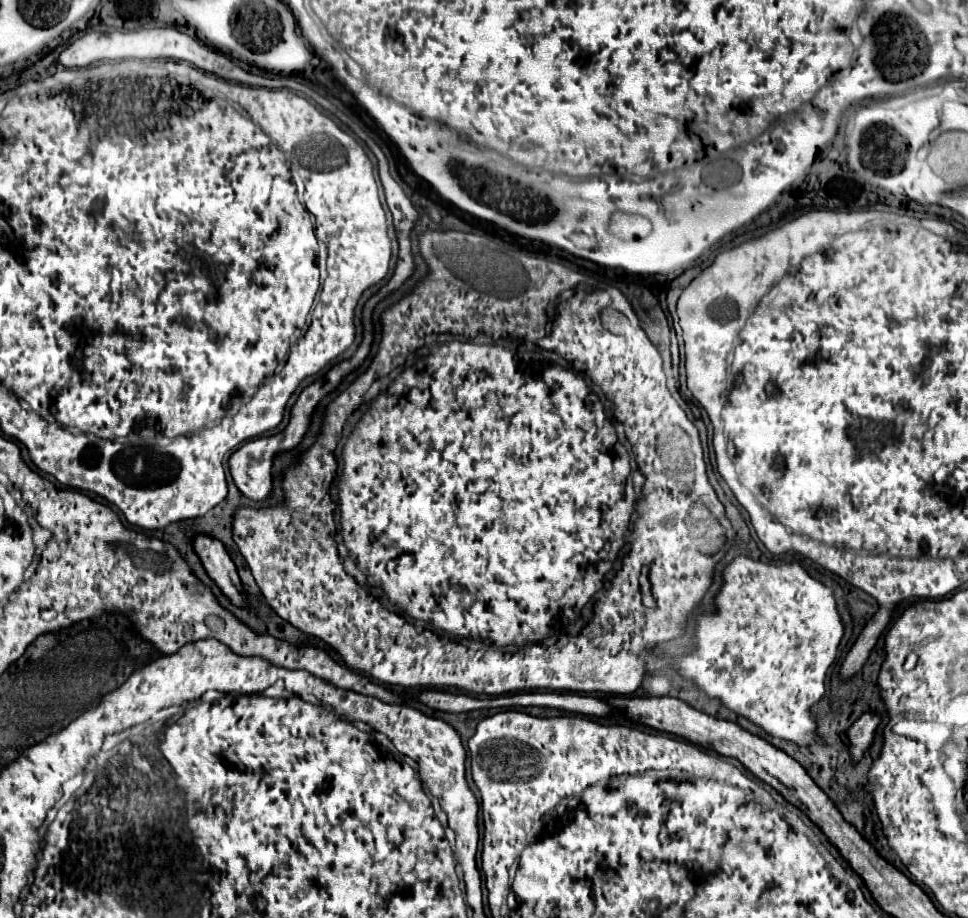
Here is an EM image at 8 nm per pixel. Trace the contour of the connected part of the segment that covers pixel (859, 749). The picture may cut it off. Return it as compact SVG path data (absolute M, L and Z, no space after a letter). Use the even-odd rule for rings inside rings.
M863 714L849 730L847 730L847 740L849 740L849 750L851 750L851 760L857 764L863 758L863 752L871 746L873 742L873 732L879 724L877 714Z

